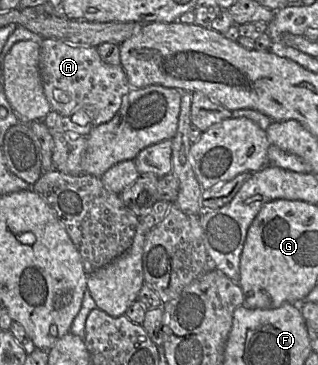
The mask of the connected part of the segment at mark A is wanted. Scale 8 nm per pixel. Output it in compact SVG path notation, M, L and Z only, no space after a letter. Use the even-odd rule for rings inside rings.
M43 39L40 43L39 69L44 94L52 111L70 118L77 111L84 111L93 127L110 121L132 89L121 64L104 63L96 47Z

